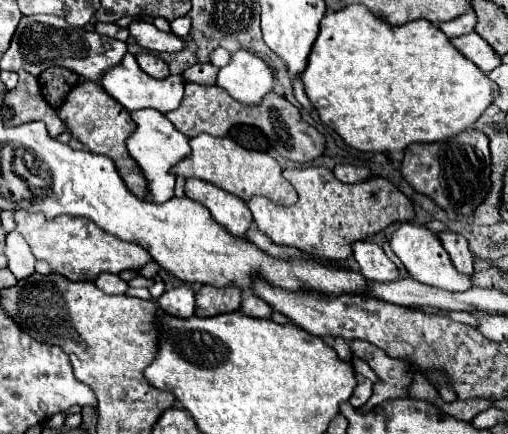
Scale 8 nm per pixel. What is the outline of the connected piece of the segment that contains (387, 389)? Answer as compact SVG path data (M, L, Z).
M349 340L347 344L349 344L353 356L367 362L381 380L381 384L373 386L373 395L369 398L369 402L358 409L361 413L366 413L373 406L377 406L385 400L391 400L391 398L407 398L411 376L413 376L411 366L407 366L405 362L399 362L397 358L389 358L381 348L373 346L369 342Z

